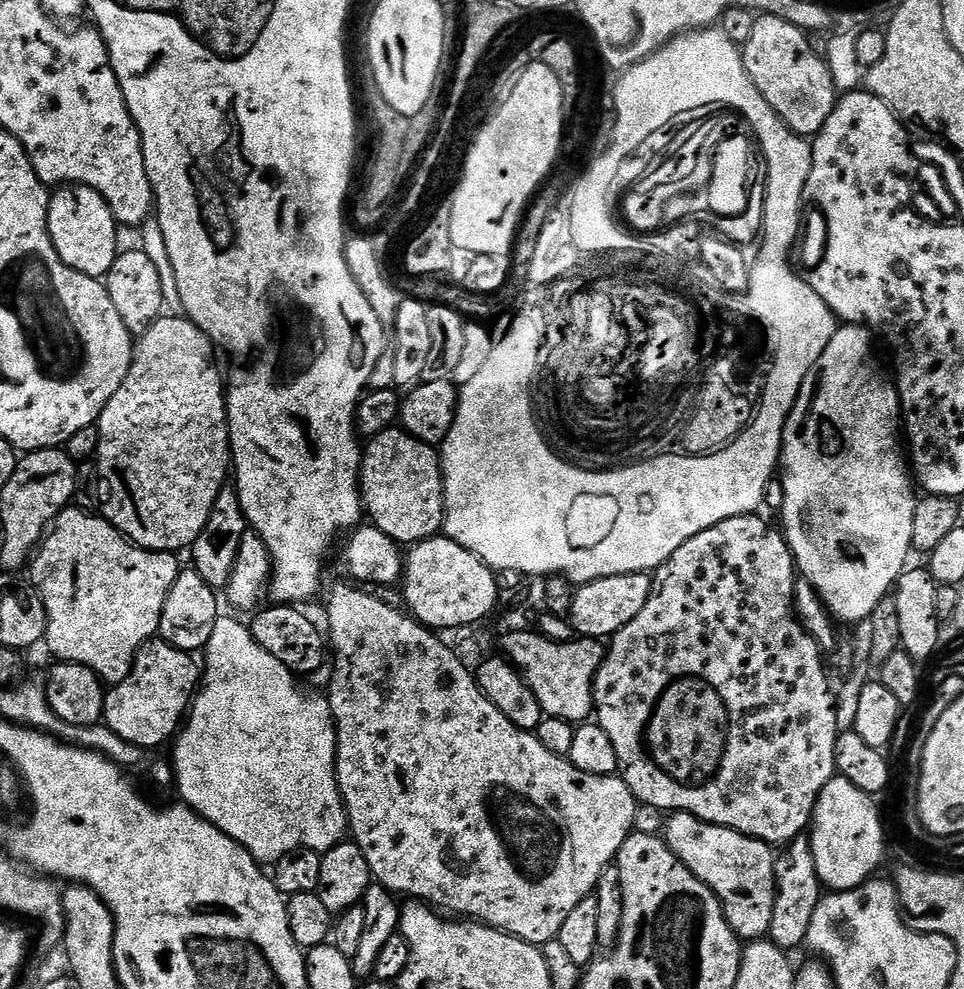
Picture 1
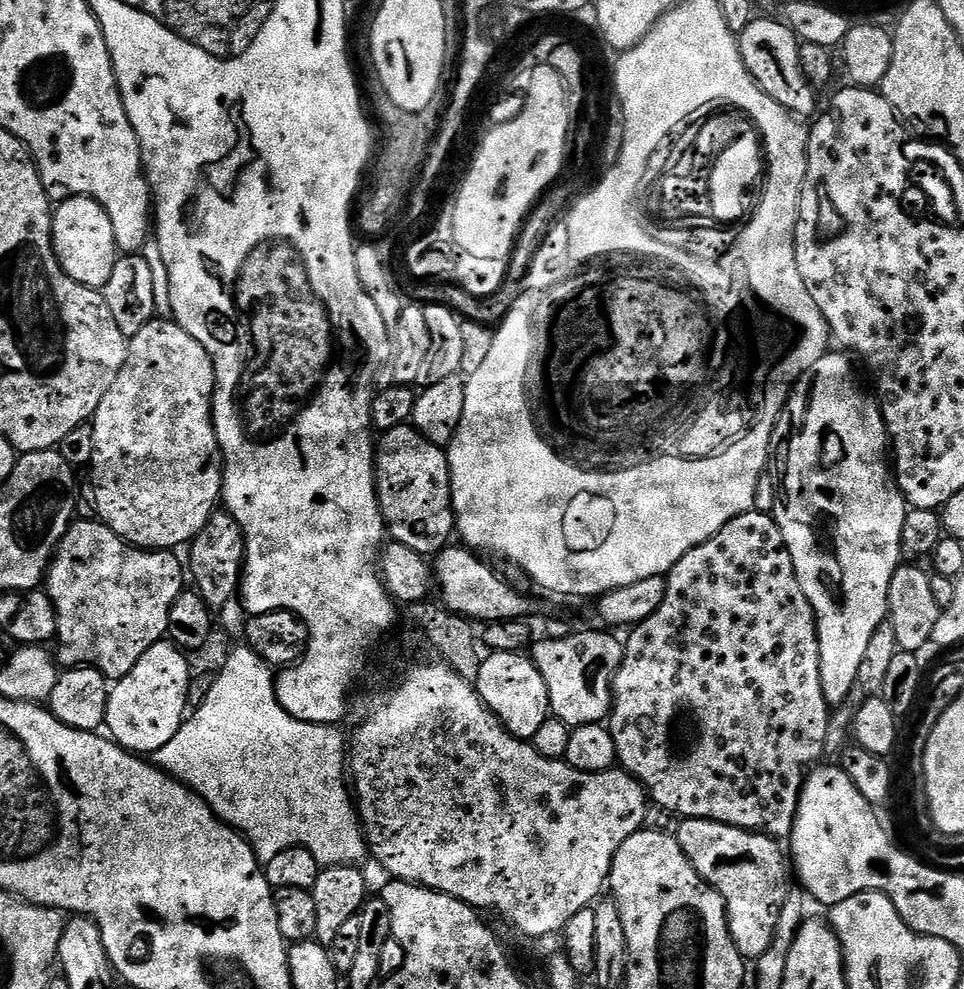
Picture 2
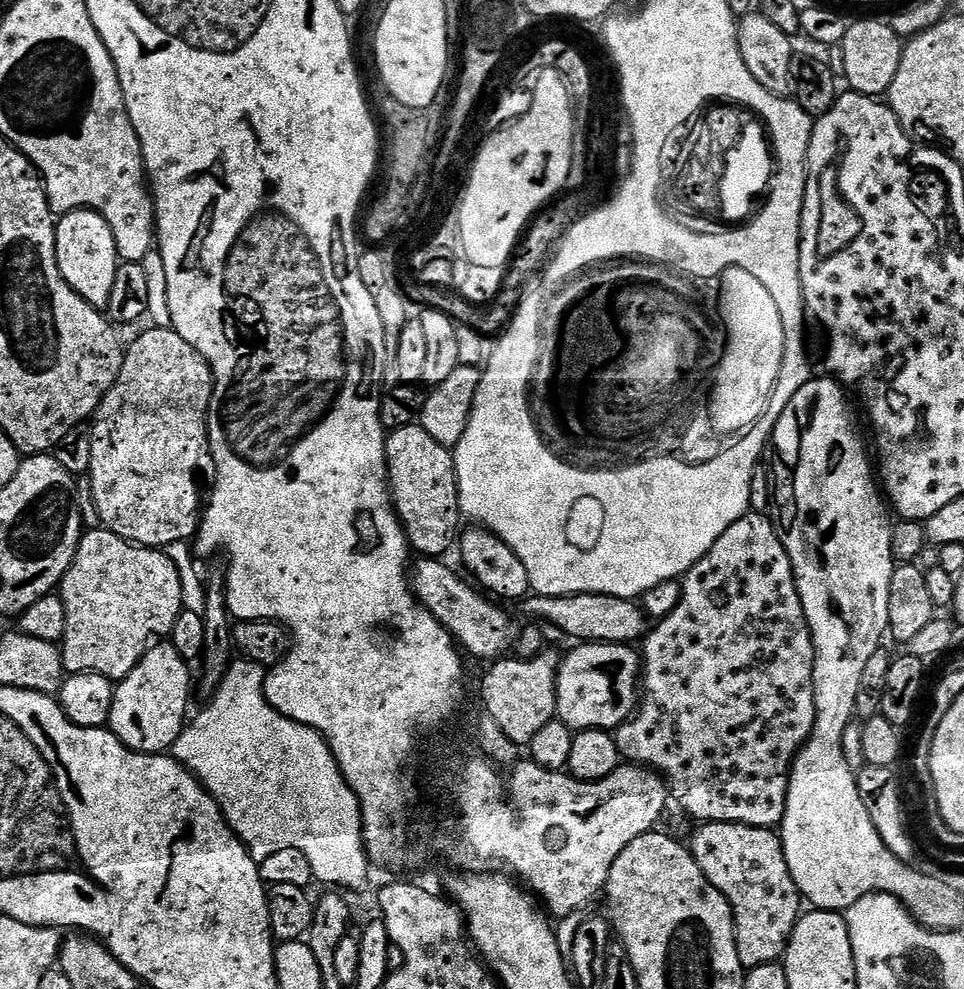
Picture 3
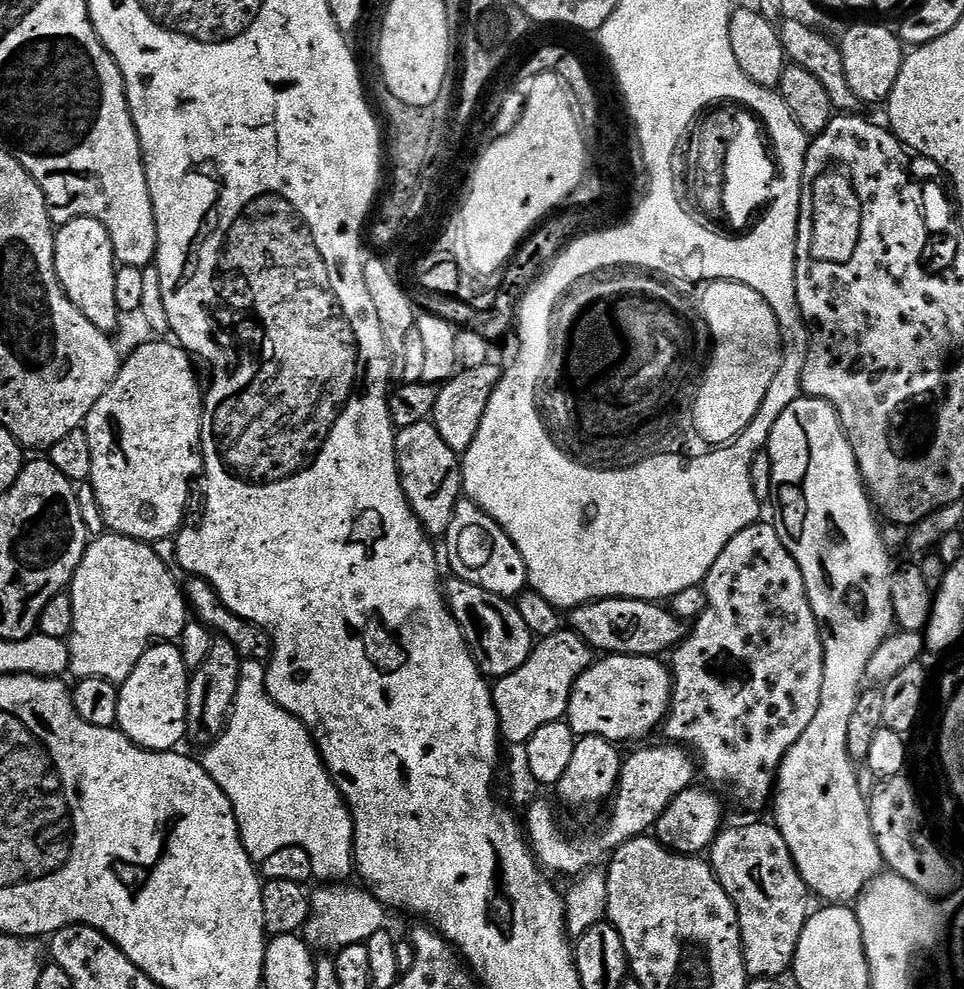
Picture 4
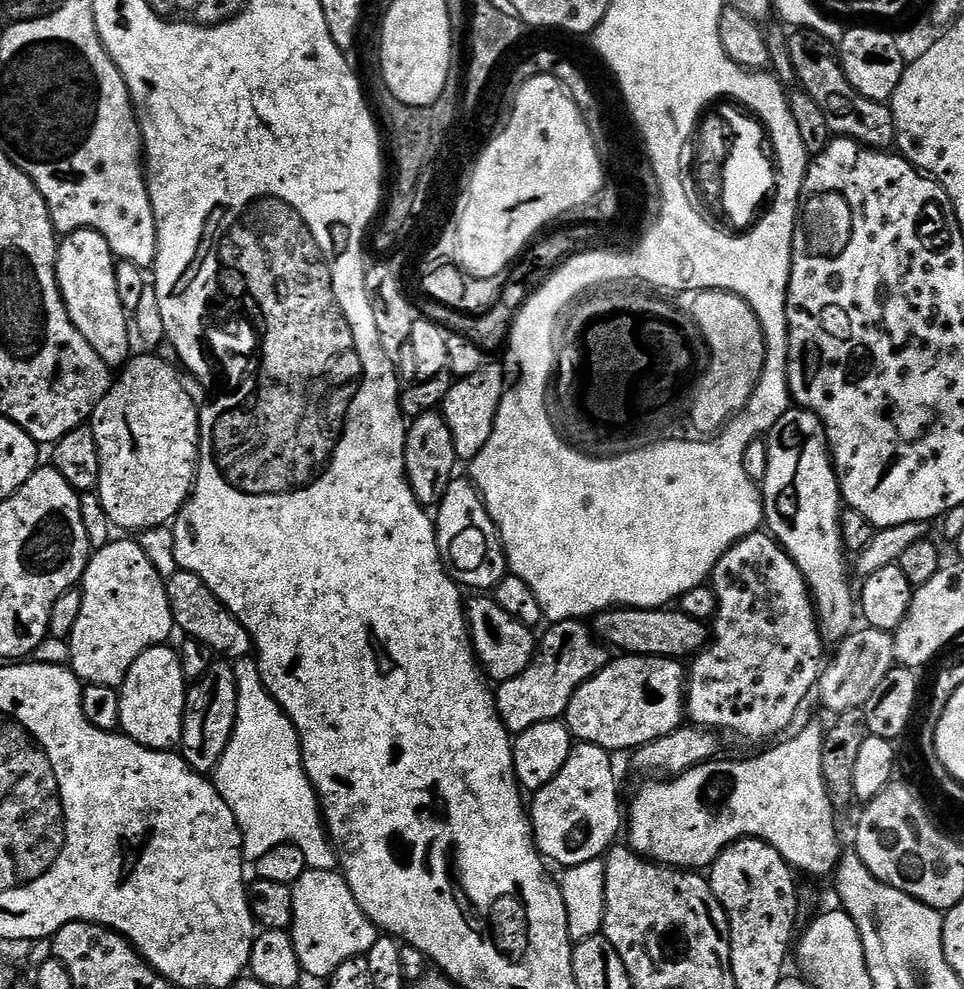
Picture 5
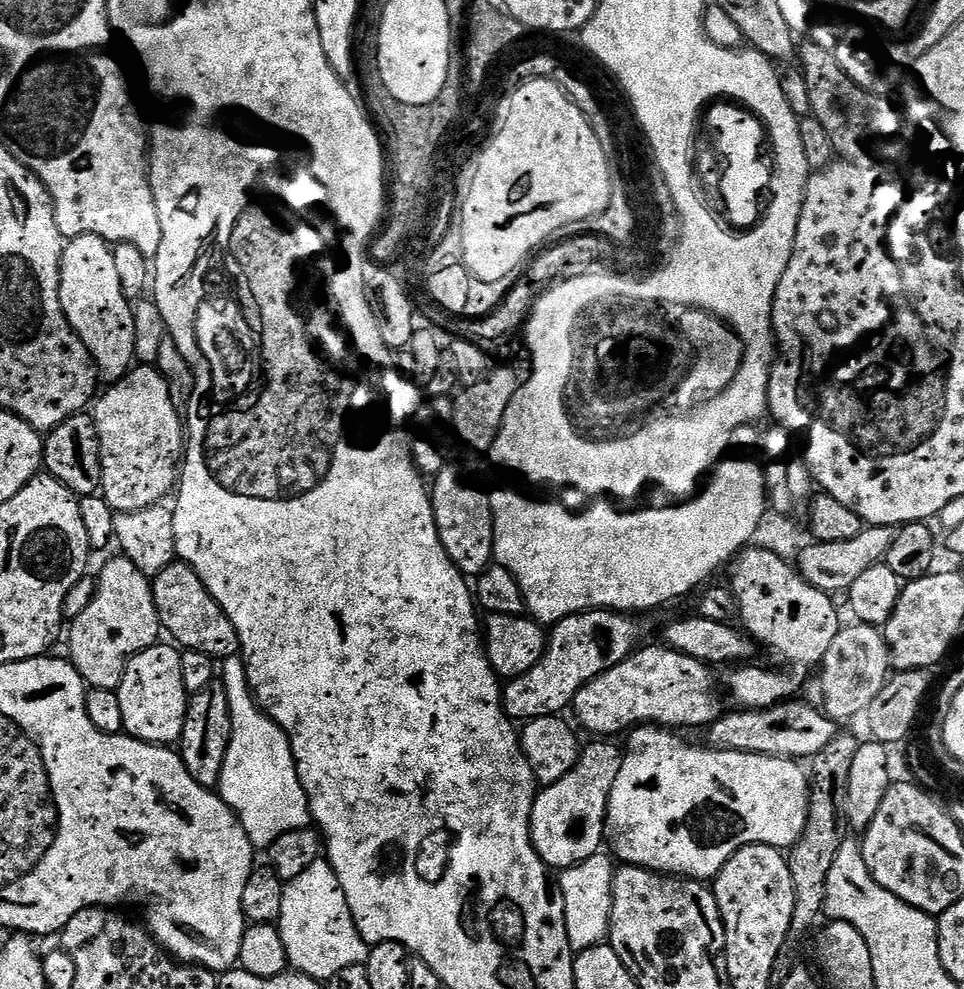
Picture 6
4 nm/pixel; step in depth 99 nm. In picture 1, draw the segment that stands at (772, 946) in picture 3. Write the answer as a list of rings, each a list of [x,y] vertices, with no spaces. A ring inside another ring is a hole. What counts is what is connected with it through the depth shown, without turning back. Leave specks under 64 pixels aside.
[[[674,812],[667,819],[668,825],[665,826],[664,832],[662,831],[664,843],[720,899],[724,917],[731,926],[732,933],[744,942],[765,939],[770,930],[770,922],[774,918],[776,897],[776,852],[773,845],[717,824],[708,824],[689,812]]]

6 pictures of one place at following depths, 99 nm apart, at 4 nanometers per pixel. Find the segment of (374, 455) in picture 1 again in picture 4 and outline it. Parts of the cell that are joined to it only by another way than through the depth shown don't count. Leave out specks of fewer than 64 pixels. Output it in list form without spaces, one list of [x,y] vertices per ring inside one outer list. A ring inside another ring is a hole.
[[[431,419],[406,426],[396,433],[396,461],[400,471],[400,485],[418,522],[429,537],[443,537],[450,526],[450,518],[462,496],[462,460],[457,452],[446,446]]]

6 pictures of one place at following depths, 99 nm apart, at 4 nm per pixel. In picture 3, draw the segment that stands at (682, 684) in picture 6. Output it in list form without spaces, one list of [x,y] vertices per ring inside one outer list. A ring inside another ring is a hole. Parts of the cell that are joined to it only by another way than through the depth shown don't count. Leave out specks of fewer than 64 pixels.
[[[577,643],[568,653],[563,653],[560,669],[556,672],[556,716],[573,730],[615,730],[635,713],[641,680],[642,656],[635,647],[626,644]]]

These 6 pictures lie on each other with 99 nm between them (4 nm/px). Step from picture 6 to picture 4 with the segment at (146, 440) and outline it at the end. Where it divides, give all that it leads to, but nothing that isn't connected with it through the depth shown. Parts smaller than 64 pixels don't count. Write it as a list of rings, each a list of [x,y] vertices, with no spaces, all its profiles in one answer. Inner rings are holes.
[[[152,338],[149,344],[140,344],[132,353],[127,353],[126,359],[121,363],[120,373],[114,378],[114,382],[94,402],[94,410],[84,420],[82,425],[84,433],[90,438],[90,462],[92,463],[92,475],[90,482],[94,486],[94,494],[98,498],[98,506],[104,515],[105,525],[117,536],[129,536],[135,540],[155,542],[168,537],[175,537],[181,531],[180,523],[184,520],[184,511],[188,508],[188,483],[199,477],[204,470],[204,455],[200,452],[200,435],[202,434],[202,418],[204,417],[205,393],[200,392],[200,380],[192,369],[194,360],[179,343],[167,344],[164,338]]]

